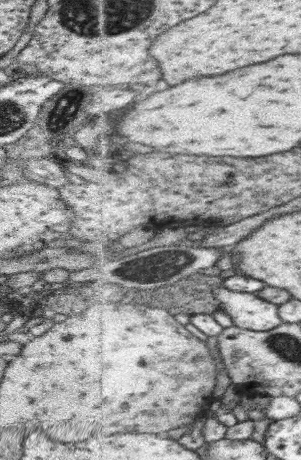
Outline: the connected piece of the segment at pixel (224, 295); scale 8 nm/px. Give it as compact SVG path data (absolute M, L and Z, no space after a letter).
M223 285L215 287L215 296L233 325L241 329L269 331L283 323L279 305L261 299L257 294L232 291Z

